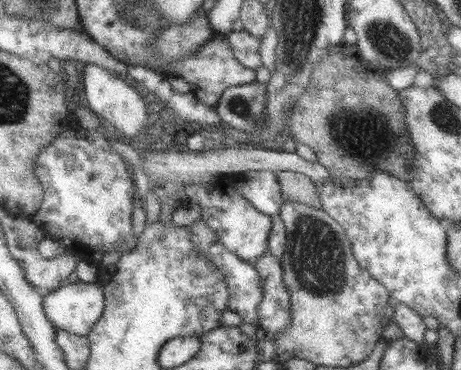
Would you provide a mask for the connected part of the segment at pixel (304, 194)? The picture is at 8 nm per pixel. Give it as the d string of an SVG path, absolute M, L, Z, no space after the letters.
M282 171L277 174L277 177L283 189L284 199L323 210L319 187L314 180L308 178L308 175L295 173L295 171Z

